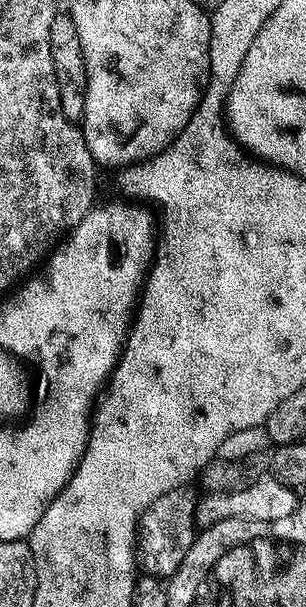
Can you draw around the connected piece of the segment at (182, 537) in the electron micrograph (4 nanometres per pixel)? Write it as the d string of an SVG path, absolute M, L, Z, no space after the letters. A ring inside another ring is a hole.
M181 487L158 495L150 507L146 507L136 524L136 553L138 565L149 577L157 579L171 578L178 571L186 551L190 551L198 526L196 523L196 502L198 493L195 488Z

